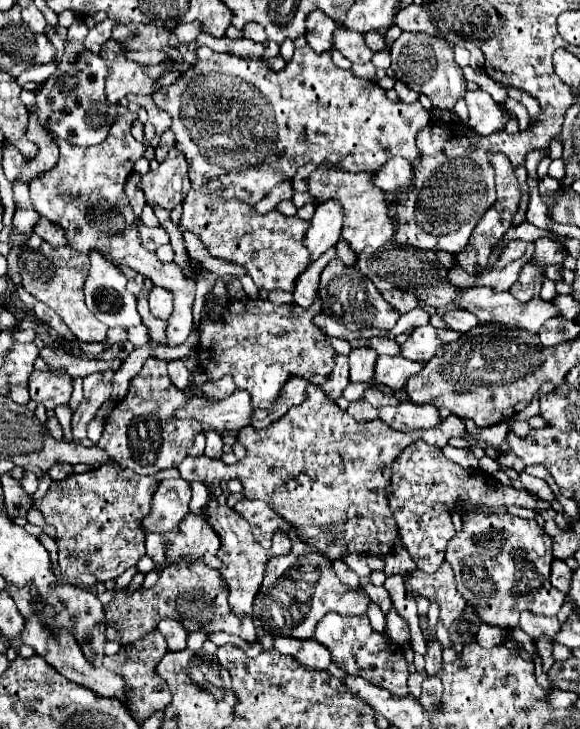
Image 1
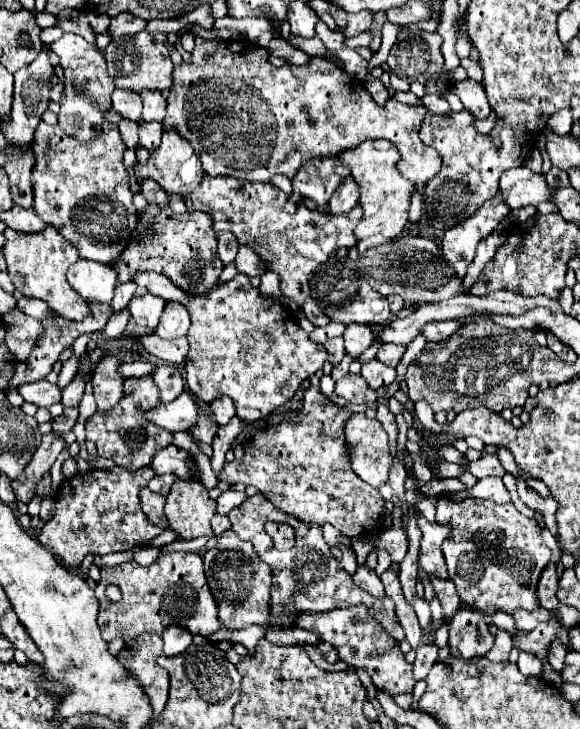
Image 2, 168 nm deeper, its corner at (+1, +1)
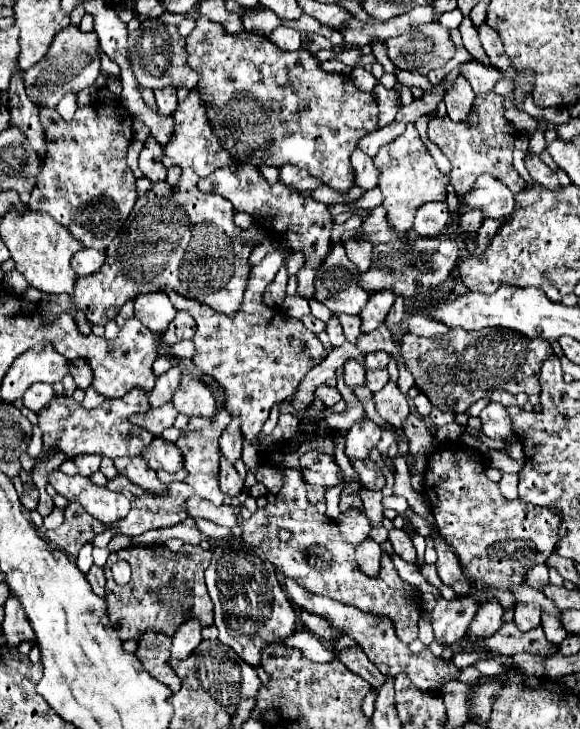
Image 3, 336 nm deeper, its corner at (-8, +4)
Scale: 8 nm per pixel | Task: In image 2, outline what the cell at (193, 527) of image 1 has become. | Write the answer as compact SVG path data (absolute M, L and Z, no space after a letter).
M202 478L176 480L166 496L164 512L170 528L186 540L212 536L210 520L216 512L216 502L208 496Z

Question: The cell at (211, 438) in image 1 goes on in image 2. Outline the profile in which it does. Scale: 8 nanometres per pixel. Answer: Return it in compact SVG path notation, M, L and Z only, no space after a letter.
M200 412L200 418L196 420L196 426L192 426L190 432L192 432L192 436L194 436L196 440L206 442L206 444L212 444L214 436L216 436L216 430L218 430L216 422L210 420L208 416L204 416L204 414Z

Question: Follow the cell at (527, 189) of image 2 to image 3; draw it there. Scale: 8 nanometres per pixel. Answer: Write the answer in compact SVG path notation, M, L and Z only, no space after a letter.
M479 175L469 195L465 195L465 201L471 209L479 207L487 219L505 217L515 205L515 197L509 191L509 187L505 187L505 183L501 183L493 175Z

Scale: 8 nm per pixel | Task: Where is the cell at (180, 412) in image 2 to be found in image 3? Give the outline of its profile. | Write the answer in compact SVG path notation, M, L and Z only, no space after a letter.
M165 403L163 407L157 409L149 409L145 413L137 413L133 415L133 423L137 423L139 427L145 427L147 431L151 431L153 435L161 435L163 429L173 427L175 419L177 419L177 409L173 407L173 403Z

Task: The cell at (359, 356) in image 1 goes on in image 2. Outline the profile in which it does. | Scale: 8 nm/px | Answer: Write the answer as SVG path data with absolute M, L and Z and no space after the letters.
M348 324L344 332L344 342L346 342L346 352L356 360L370 344L372 344L372 330L366 324Z

